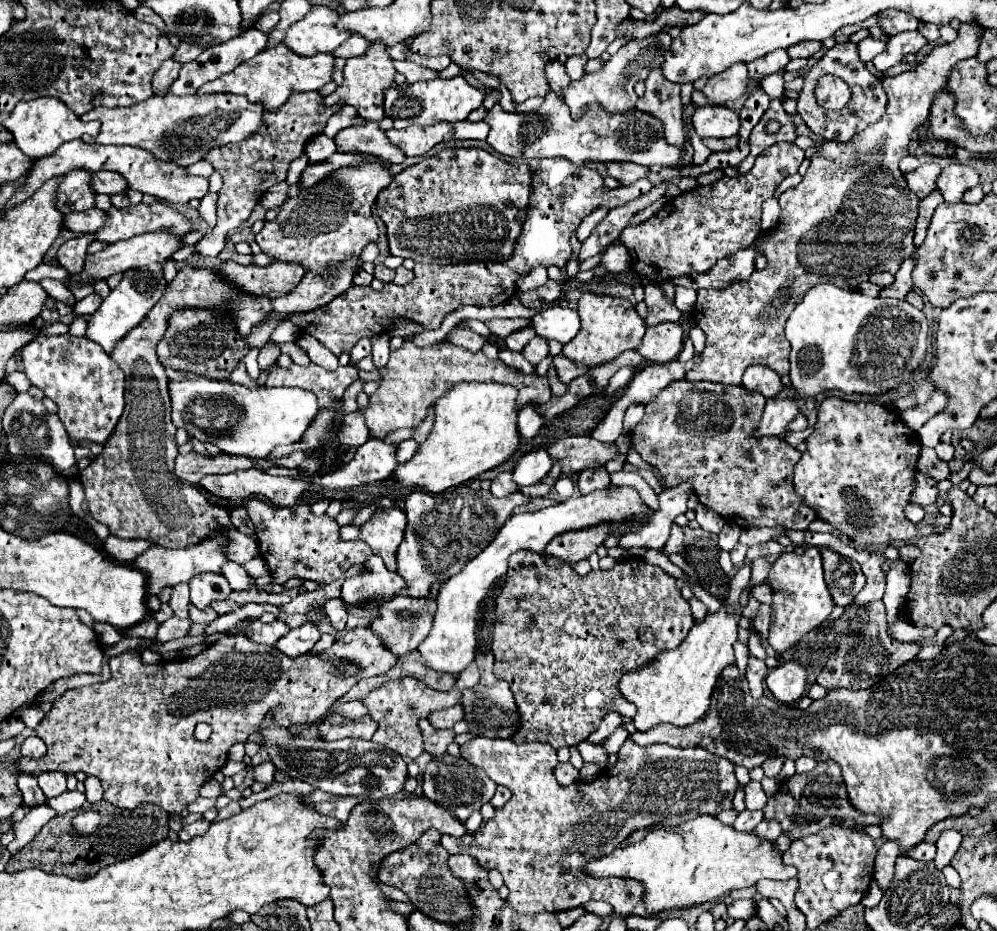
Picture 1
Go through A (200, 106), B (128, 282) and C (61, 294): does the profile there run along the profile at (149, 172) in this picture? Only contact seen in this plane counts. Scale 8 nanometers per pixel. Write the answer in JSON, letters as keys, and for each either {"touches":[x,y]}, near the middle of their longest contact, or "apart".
{"A":{"touches":[135,147]},"B":"apart","C":"apart"}

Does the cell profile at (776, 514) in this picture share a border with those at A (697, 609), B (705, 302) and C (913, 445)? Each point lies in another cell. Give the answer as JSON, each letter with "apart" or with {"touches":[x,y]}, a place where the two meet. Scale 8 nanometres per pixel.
{"A":"apart","B":{"touches":[712,382]},"C":{"touches":[796,492]}}

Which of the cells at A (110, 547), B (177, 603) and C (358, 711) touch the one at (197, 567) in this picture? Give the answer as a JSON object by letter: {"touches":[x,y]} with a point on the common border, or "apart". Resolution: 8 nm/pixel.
{"A":{"touches":[141,553]},"B":{"touches":[179,582]},"C":"apart"}

